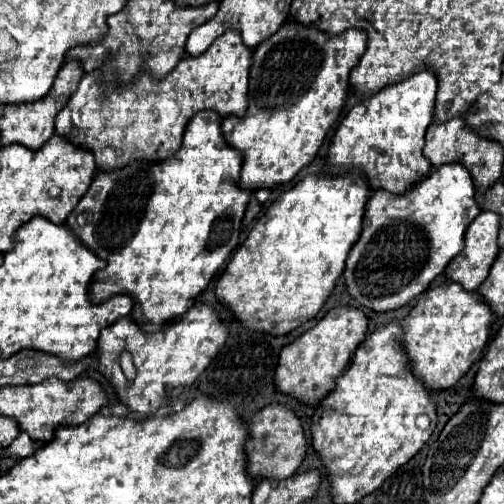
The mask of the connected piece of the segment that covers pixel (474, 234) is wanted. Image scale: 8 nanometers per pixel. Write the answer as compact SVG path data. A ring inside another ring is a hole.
M482 211L466 229L464 249L446 267L446 277L462 281L466 289L478 289L478 285L488 277L500 251L498 229L498 213Z

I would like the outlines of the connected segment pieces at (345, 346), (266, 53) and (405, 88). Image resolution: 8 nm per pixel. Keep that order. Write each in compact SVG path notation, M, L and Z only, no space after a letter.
M352 305L330 309L312 329L308 329L282 349L274 375L278 391L298 397L304 403L316 403L318 399L326 397L334 389L336 379L346 371L356 347L364 341L366 331L368 317L360 309Z
M298 21L284 23L274 35L262 41L258 49L254 49L254 65L250 69L248 109L244 117L230 115L222 119L224 139L228 141L228 145L244 153L244 163L240 171L242 187L260 189L278 183L288 183L304 165L308 165L316 157L328 129L336 123L344 107L350 71L352 67L356 67L364 51L366 51L364 29L346 29L340 35L330 35L326 31L320 31L316 25L302 25Z
M422 69L404 81L382 87L378 93L354 105L336 129L328 165L334 165L334 169L362 169L370 177L372 189L382 187L390 189L390 193L402 193L410 181L426 177L432 163L422 149L424 133L434 119L436 85L436 73L432 73L432 69Z

